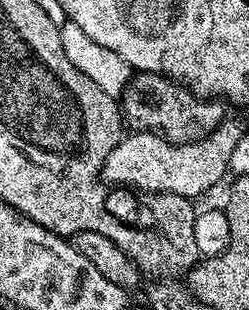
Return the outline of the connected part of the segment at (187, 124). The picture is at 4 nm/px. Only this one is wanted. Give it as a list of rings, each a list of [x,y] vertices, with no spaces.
[[[135,73],[120,99],[125,125],[134,132],[157,132],[170,142],[195,142],[211,134],[227,117],[227,107],[218,100],[207,100],[186,90],[161,74]]]

